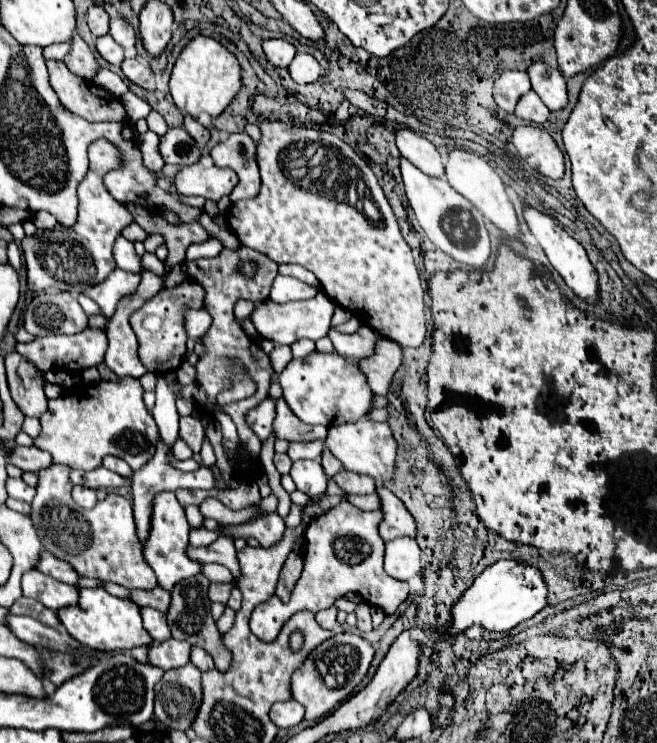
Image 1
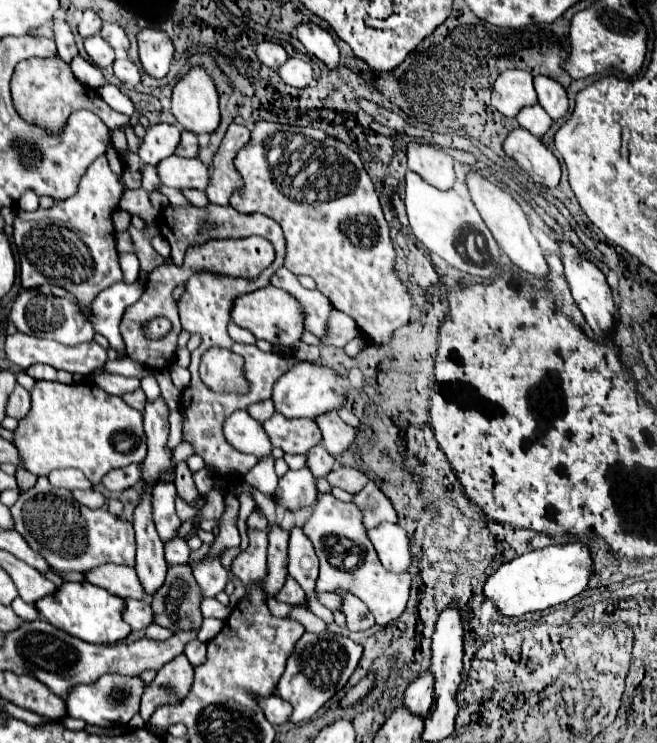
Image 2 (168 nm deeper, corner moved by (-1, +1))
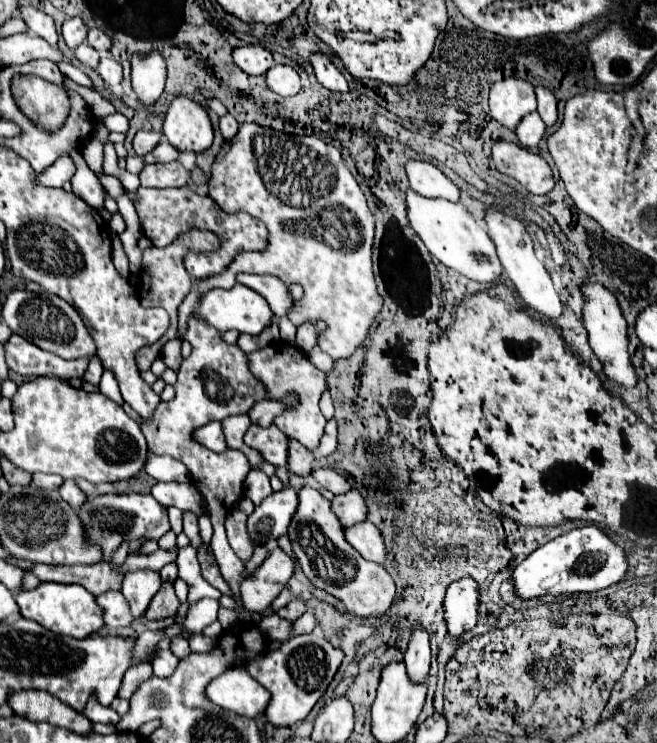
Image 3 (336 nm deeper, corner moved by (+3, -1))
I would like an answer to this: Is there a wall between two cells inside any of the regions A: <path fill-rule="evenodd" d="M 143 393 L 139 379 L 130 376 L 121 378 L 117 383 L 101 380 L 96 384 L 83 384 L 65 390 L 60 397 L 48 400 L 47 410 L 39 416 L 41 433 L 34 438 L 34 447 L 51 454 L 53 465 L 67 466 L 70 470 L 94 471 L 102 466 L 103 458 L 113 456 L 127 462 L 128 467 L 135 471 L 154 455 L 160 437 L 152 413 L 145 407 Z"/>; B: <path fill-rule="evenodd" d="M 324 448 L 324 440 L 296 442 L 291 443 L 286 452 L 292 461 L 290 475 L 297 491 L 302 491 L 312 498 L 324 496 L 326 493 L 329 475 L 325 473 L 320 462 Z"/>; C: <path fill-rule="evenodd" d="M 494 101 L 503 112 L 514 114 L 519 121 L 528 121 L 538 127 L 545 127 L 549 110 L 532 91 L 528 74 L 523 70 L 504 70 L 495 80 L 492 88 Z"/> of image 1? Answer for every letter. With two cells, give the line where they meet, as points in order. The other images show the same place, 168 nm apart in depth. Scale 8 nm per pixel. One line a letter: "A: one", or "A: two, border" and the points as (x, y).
A: one
B: two, border (319, 460), (307, 458), (292, 462)
C: two, border (531, 91), (529, 90), (516, 103), (514, 113)

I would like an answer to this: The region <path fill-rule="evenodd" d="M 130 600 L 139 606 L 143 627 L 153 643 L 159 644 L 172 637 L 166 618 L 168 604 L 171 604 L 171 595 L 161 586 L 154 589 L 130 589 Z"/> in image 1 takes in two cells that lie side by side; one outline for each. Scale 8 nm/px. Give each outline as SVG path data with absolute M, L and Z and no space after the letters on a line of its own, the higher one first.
M156 586L154 589L130 589L128 592L130 600L133 600L137 606L152 607L162 613L168 610L168 604L171 604L171 595L166 589L161 586Z
M139 606L143 627L153 643L159 644L172 637L167 623L166 613L152 607Z

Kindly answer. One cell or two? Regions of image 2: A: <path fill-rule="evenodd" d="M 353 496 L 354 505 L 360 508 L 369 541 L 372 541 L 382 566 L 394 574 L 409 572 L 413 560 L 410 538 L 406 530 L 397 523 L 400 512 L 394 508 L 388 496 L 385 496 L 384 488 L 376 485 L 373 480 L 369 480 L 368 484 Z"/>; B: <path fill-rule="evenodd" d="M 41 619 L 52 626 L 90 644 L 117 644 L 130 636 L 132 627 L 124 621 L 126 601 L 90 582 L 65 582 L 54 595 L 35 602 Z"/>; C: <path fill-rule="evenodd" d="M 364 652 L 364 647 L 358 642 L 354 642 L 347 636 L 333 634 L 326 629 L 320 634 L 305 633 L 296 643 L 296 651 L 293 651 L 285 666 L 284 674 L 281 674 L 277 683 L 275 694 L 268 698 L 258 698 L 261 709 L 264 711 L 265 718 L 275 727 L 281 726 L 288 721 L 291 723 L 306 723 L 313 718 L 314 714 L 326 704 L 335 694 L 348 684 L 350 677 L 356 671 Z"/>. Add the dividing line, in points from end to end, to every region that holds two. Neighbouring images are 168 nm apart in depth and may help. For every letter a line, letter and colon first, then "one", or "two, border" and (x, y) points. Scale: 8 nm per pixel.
A: two, border (396, 523), (384, 521), (367, 530)
B: one
C: two, border (275, 693), (291, 704), (292, 710), (289, 720)

